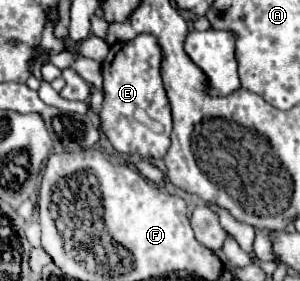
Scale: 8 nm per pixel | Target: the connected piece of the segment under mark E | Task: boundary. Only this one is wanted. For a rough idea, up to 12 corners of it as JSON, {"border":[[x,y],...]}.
{"border":[[150,33],[102,61],[100,131],[162,159],[172,115]]}

